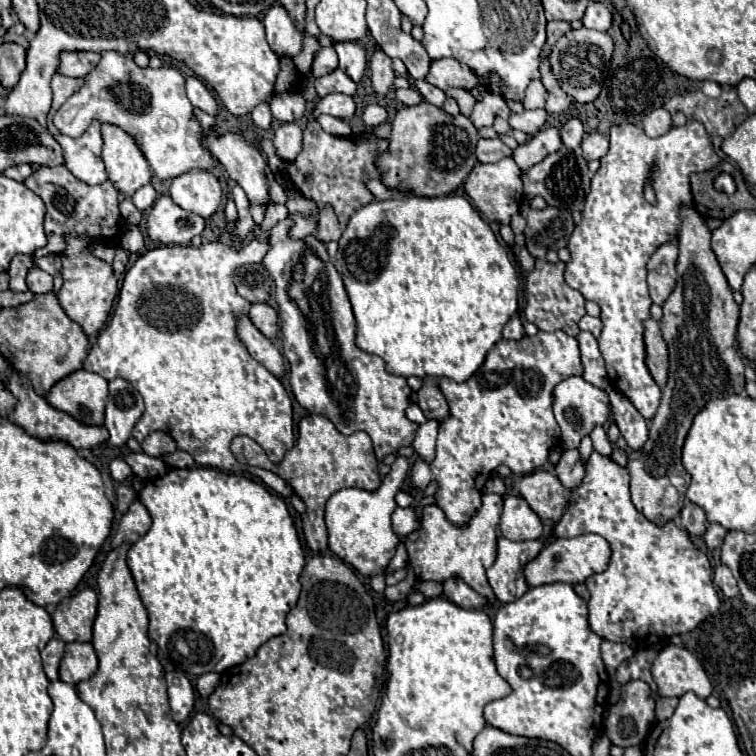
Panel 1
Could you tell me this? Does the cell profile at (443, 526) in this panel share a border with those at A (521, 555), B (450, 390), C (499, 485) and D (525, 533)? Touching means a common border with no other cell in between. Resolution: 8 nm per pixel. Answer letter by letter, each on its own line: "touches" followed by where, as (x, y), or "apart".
A: touches (488, 568)
B: touches (455, 524)
C: touches (494, 493)
D: touches (500, 515)

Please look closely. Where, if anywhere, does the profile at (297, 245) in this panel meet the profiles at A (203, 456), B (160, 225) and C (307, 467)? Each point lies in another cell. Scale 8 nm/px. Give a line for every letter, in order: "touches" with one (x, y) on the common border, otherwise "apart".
A: touches (266, 251)
B: apart
C: touches (350, 433)

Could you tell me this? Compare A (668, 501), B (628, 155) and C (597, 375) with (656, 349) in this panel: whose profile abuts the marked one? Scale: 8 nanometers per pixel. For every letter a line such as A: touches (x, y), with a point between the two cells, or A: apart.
A: touches (667, 353)
B: touches (645, 355)
C: apart

